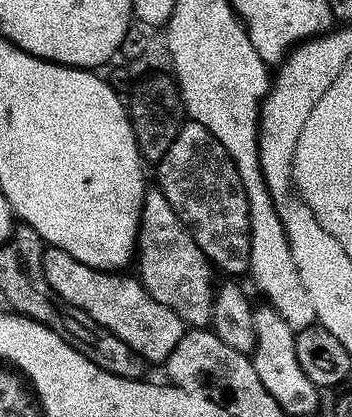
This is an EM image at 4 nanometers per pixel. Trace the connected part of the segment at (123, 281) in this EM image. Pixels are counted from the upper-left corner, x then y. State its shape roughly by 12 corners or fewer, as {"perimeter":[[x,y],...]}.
{"perimeter":[[44,250],[63,301],[149,366],[182,343],[184,320],[135,276]]}

